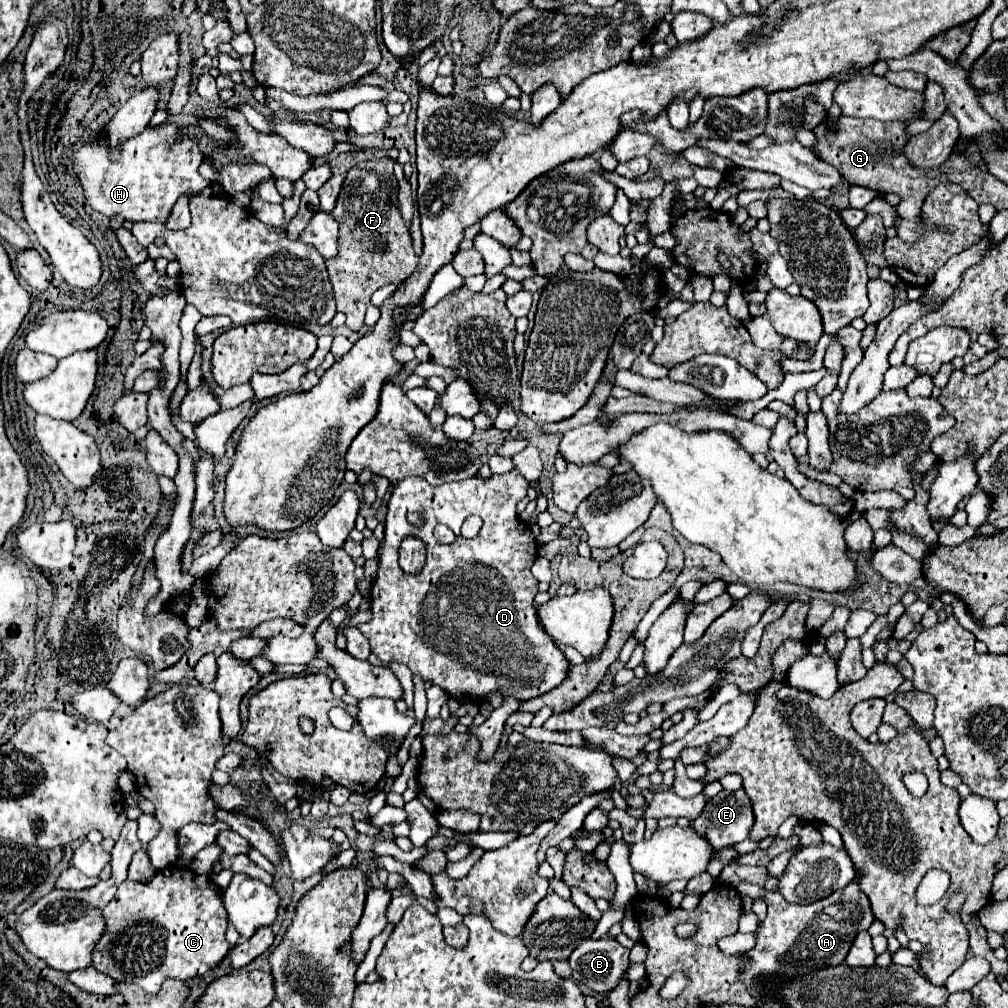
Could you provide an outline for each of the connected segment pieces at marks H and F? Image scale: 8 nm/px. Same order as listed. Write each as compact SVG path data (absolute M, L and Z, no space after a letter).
M169 119L157 127L147 125L143 133L119 145L121 157L115 161L109 157L109 139L103 133L89 139L73 153L73 171L83 187L89 207L107 217L121 215L133 223L165 223L179 197L199 195L211 185L197 171L203 161L203 153L197 145L201 135L203 129L199 123L179 125Z
M381 155L371 161L367 161L367 169L349 169L341 195L337 199L337 207L333 209L333 217L339 221L339 255L337 259L327 261L329 279L333 283L335 299L337 299L337 311L347 315L347 327L353 331L359 331L365 323L365 311L369 307L371 295L387 285L387 283L403 283L415 269L417 269L417 255L411 245L409 229L401 217L399 203L397 203L397 181L393 175L393 159Z

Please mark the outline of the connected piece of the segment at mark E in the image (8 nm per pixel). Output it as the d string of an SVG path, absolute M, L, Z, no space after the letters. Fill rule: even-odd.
M745 789L721 791L707 801L703 813L693 821L693 829L709 839L715 851L749 837L755 823L751 801Z

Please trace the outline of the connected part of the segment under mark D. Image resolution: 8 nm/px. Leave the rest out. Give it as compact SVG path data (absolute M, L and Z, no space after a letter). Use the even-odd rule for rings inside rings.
M511 471L511 473L505 473L505 475L493 475L491 479L483 481L479 477L473 477L473 479L463 479L463 481L453 481L453 483L445 483L441 487L429 487L429 483L423 483L425 479L403 479L403 481L397 481L393 491L391 491L391 497L387 501L387 517L385 517L385 537L379 545L379 551L377 551L377 563L379 563L379 569L377 569L377 577L375 577L375 583L371 587L371 611L373 611L373 619L369 623L363 623L359 625L359 631L369 639L371 643L371 651L381 659L381 661L399 661L399 663L405 663L415 675L421 675L423 681L431 679L433 685L439 685L441 689L445 689L449 695L455 695L455 693L463 693L467 695L471 701L483 701L489 697L491 691L499 691L501 695L517 695L517 699L521 701L527 701L527 699L533 699L537 695L543 695L545 691L551 691L553 687L557 687L557 683L561 683L561 679L565 679L567 671L569 671L569 663L563 655L563 651L553 643L553 639L549 639L549 635L543 631L541 623L539 623L539 615L537 615L537 607L533 603L533 597L537 595L537 579L531 575L531 565L537 557L537 539L535 535L531 533L529 525L525 525L517 513L515 513L515 507L517 503L527 495L527 489L529 489L529 483L523 475L519 475L519 471ZM409 511L419 511L423 517L425 517L425 525L423 527L413 527L409 521L407 521L407 513ZM471 515L479 515L483 519L483 527L479 531L477 537L473 539L465 539L461 537L461 525L467 517ZM435 525L447 525L451 531L455 531L455 535L459 537L455 543L451 545L441 545L435 541L433 537L433 529ZM405 537L417 537L425 543L427 547L427 559L425 559L425 565L419 573L415 575L407 575L401 567L399 567L399 545Z

